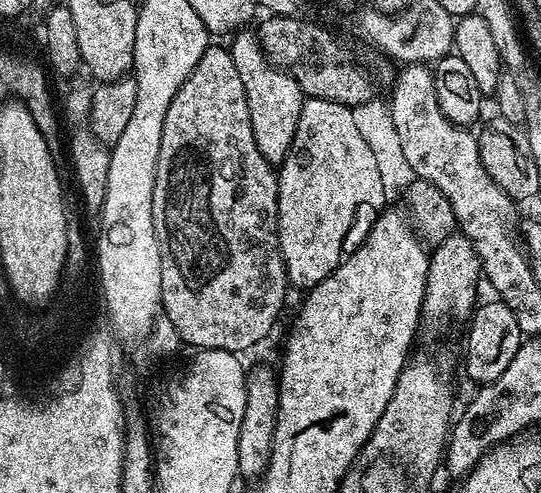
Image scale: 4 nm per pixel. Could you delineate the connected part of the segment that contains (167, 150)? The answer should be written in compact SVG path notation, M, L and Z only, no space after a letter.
M210 44L209 50L203 55L203 59L199 59L199 63L195 63L195 67L191 71L191 75L183 83L183 87L179 87L179 91L175 95L175 99L171 99L171 107L167 107L167 119L163 119L163 139L159 143L159 159L157 160L157 174L155 175L155 187L153 188L153 218L155 219L155 231L157 232L157 242L161 245L161 307L164 316L171 322L177 331L178 338L182 342L185 341L189 345L194 345L194 350L218 349L219 351L227 351L228 353L244 354L244 349L249 349L252 345L257 345L269 332L273 329L273 324L277 321L277 312L281 309L281 304L285 301L285 289L287 290L287 278L285 276L285 260L281 254L281 244L279 243L279 235L277 234L277 212L279 211L279 195L277 194L277 178L278 170L269 164L267 159L263 159L263 155L259 151L259 147L255 143L255 131L251 129L251 111L247 103L247 91L243 91L243 79L239 75L239 71L235 71L235 59L230 55L228 48L223 44Z

